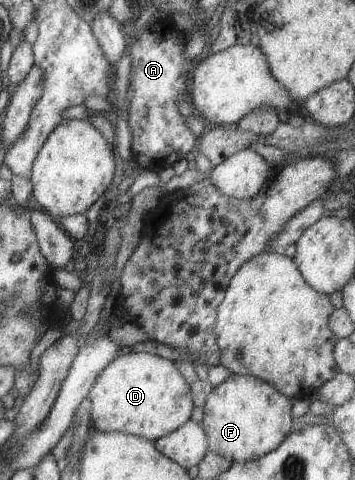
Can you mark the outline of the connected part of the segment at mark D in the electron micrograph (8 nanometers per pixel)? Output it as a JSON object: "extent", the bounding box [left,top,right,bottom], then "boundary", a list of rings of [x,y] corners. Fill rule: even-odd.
{"extent":[87,351,194,441],"boundary":[[[129,351],[113,358],[100,371],[87,394],[91,402],[92,429],[155,441],[182,426],[191,418],[194,406],[189,384],[176,368],[173,361],[150,353]]]}

